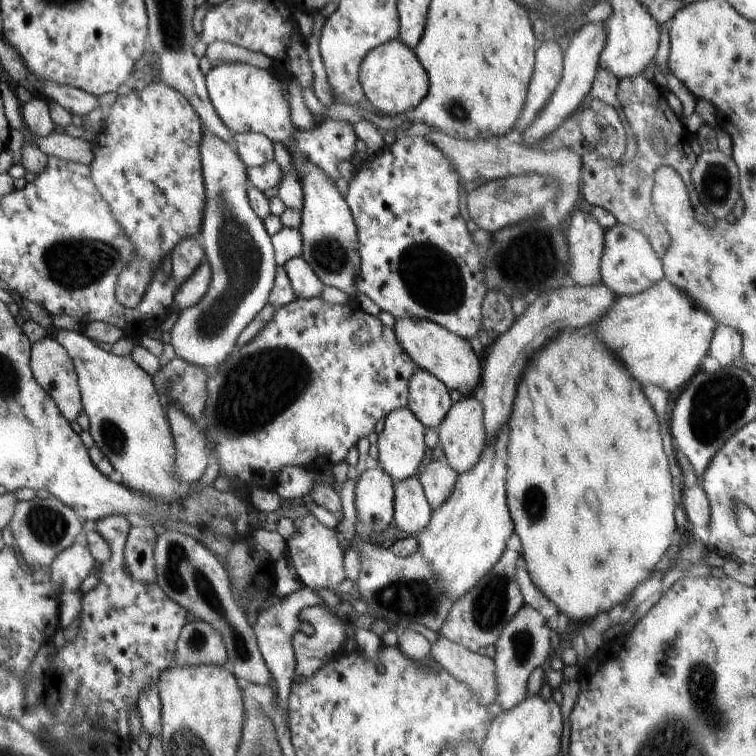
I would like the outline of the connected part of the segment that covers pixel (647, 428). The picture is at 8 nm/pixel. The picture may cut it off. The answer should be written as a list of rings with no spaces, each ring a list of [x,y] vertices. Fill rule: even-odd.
[[[588,328],[566,332],[558,336],[550,344],[546,344],[528,364],[518,384],[518,394],[514,400],[512,420],[510,426],[510,440],[508,443],[507,475],[505,489],[507,505],[514,525],[515,533],[522,544],[522,557],[526,561],[526,570],[534,586],[548,598],[559,612],[568,616],[571,626],[590,622],[592,618],[608,612],[611,608],[623,604],[634,592],[634,588],[654,571],[654,567],[671,545],[670,536],[678,528],[674,521],[676,510],[675,493],[672,492],[674,482],[670,474],[668,456],[664,452],[662,434],[658,428],[658,418],[650,408],[640,384],[626,372],[626,368],[596,340],[592,340]],[[594,490],[600,500],[600,514],[594,514],[584,500],[584,492]]]

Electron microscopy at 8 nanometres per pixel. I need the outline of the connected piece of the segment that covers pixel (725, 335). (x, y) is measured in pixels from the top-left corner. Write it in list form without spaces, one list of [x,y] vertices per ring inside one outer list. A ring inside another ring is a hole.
[[[718,325],[715,328],[707,355],[718,360],[722,367],[741,362],[742,337],[733,328]]]

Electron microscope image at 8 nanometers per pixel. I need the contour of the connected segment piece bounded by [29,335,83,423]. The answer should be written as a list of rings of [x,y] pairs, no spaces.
[[[52,336],[31,343],[31,355],[29,362],[32,374],[38,384],[52,397],[62,416],[71,423],[77,420],[83,411],[79,378],[73,365],[73,360],[68,356],[66,349]]]

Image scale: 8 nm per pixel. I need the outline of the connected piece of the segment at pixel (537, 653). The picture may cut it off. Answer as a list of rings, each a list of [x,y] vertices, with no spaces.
[[[524,604],[500,633],[495,642],[496,653],[493,661],[496,667],[497,702],[500,702],[504,711],[514,708],[524,700],[528,676],[535,668],[541,667],[548,660],[552,650],[550,631],[551,628],[542,613]]]

